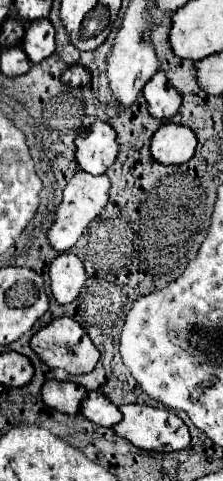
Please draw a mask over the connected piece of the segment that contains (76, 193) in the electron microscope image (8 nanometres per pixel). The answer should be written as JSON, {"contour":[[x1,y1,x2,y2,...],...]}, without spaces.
{"contour":[[75,174,67,188,63,190,63,200,57,206,57,216,51,224,51,228,47,230,47,242,53,250,57,250,59,254,67,252,69,248,75,246,75,242,79,240,79,236,83,234,83,230,87,228,87,224,101,212,101,208,107,204,109,200,109,178,103,176,91,176,91,174]]}

